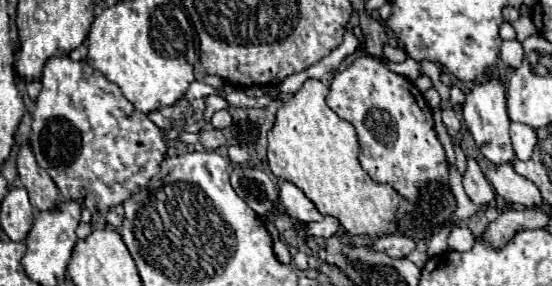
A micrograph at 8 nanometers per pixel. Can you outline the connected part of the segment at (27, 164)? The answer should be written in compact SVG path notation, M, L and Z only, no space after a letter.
M32 145L20 147L16 165L18 165L18 175L22 179L22 185L26 187L34 209L36 211L52 209L58 203L60 193L58 193L52 177L48 177L48 173L44 173L44 169L40 169L40 165L36 165Z

